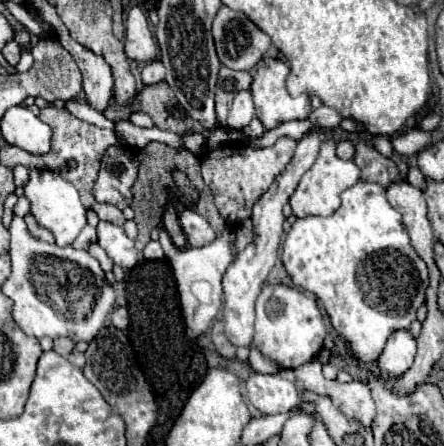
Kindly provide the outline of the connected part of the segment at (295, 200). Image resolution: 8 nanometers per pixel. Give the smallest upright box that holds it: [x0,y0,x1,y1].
[289,141,361,217]

